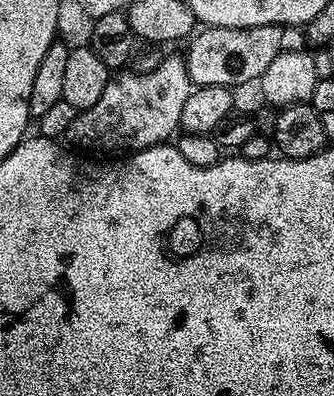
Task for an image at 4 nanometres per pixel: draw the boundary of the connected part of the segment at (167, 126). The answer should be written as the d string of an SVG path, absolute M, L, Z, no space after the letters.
M182 56L167 57L152 73L127 72L112 76L105 91L101 91L101 99L73 119L65 137L76 145L76 150L127 155L164 144L170 138L167 136L180 128L181 111L185 111L185 99L189 99L193 88L186 60Z

